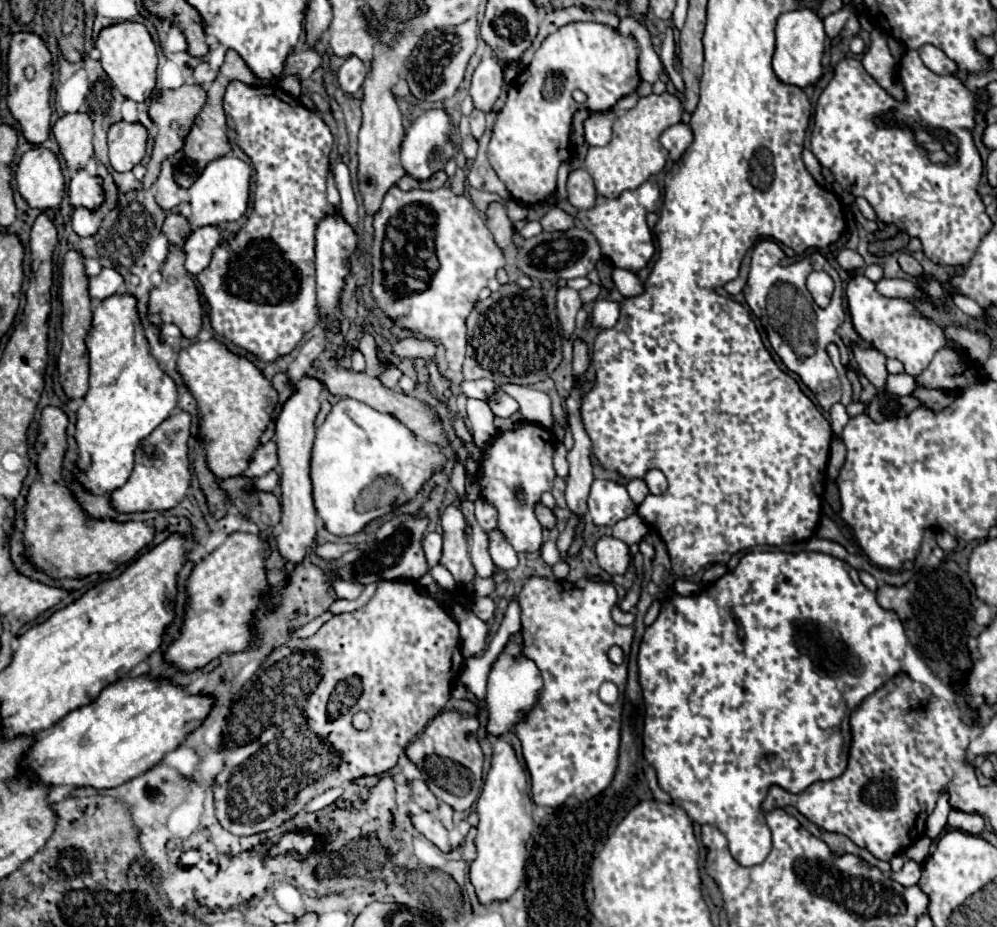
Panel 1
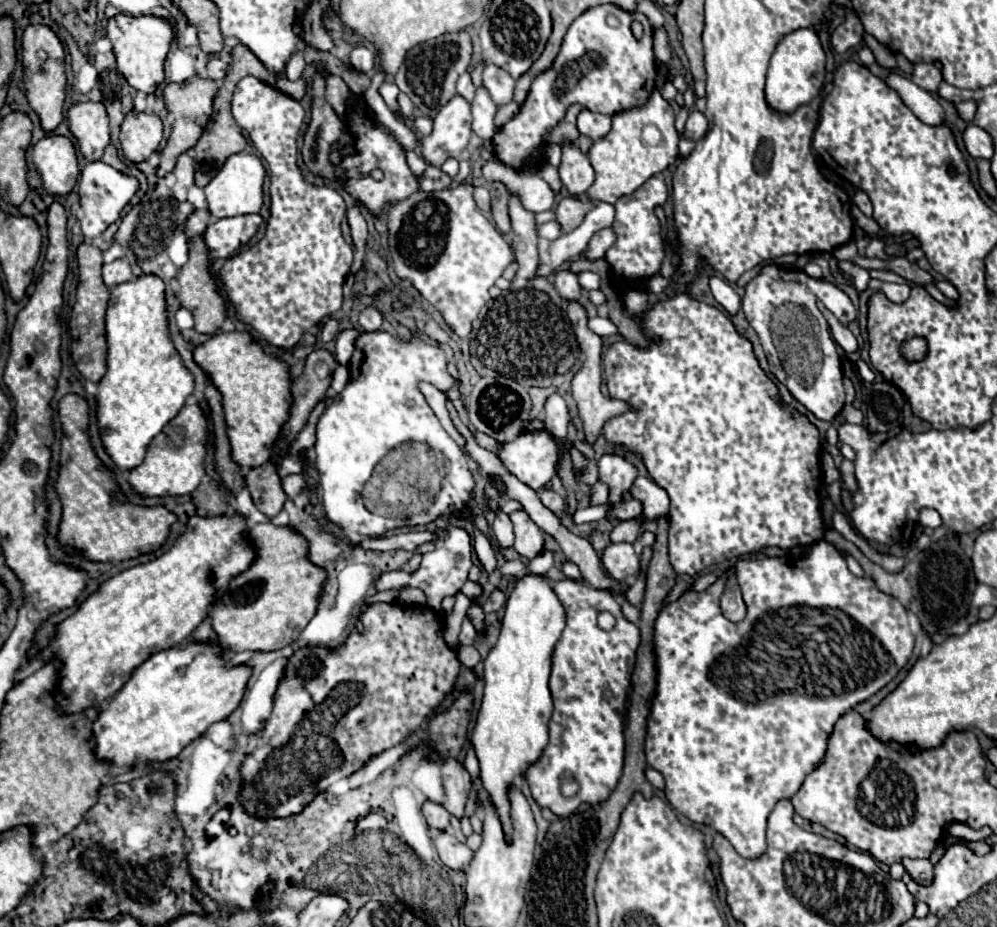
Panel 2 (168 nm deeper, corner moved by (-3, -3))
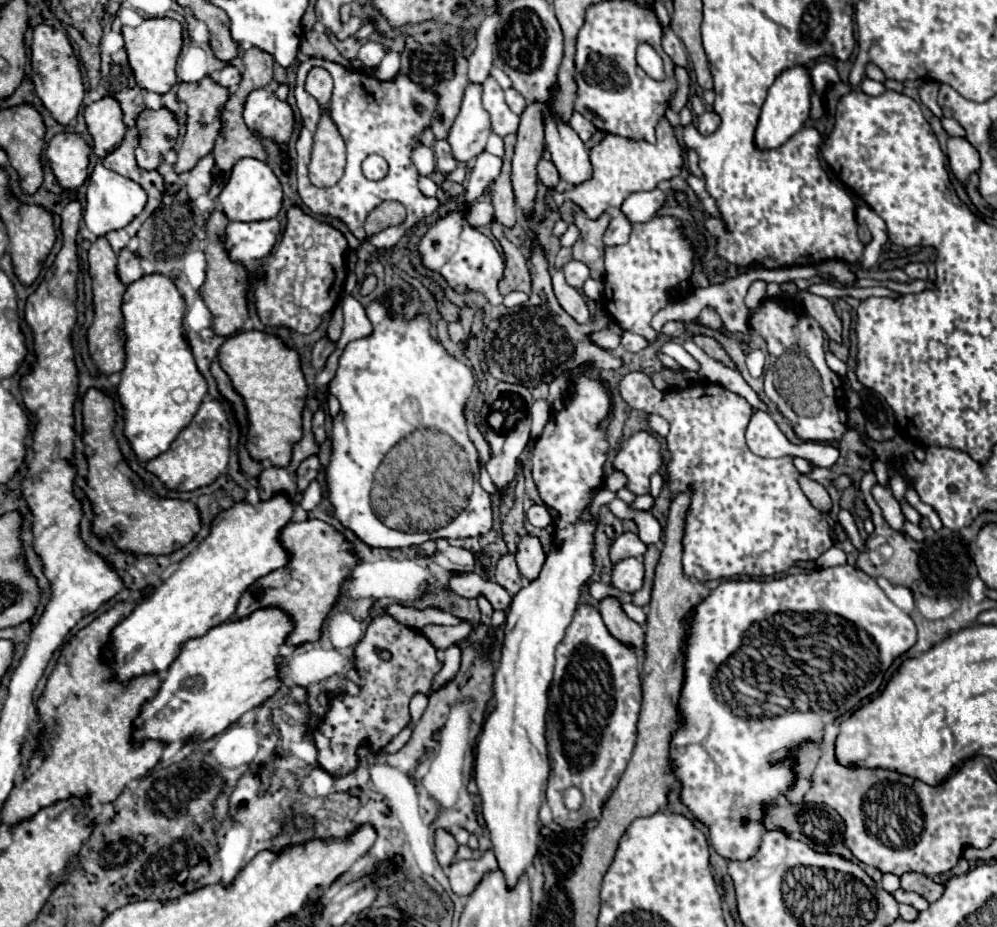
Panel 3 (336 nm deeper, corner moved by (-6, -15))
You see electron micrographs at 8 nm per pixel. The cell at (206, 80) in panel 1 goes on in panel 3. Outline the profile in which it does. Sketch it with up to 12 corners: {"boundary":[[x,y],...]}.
{"boundary":[[228,64],[218,80],[228,90],[240,84],[240,70]]}

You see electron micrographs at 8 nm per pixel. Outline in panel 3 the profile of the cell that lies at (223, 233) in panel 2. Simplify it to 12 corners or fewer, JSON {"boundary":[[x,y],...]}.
{"boundary":[[276,218],[230,222],[226,250],[232,260],[268,256],[278,240]]}

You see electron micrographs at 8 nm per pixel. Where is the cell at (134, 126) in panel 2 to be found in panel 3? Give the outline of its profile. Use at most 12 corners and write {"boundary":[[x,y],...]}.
{"boundary":[[168,108],[142,110],[138,166],[156,170],[178,140]]}

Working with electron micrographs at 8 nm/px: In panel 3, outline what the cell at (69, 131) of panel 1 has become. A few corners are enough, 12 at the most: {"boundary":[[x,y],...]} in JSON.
{"boundary":[[118,100],[84,108],[94,154],[106,158],[126,134]]}

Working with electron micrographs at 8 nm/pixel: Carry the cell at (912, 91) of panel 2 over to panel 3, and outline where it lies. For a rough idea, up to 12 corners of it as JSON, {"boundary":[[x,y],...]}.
{"boundary":[[964,138],[948,140],[956,180],[980,168],[980,156]]}

